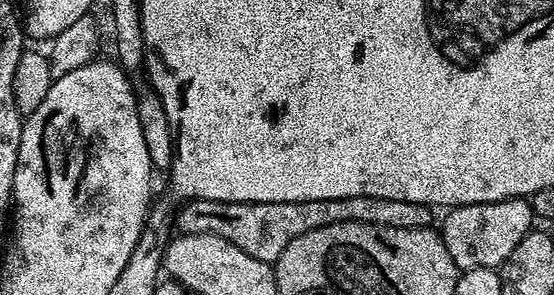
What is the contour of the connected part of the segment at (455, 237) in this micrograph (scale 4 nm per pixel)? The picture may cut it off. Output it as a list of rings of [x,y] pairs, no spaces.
[[[526,199],[498,200],[488,204],[461,204],[450,209],[443,220],[441,235],[449,258],[460,270],[469,268],[494,268],[506,264],[509,254],[532,231],[537,217]]]

